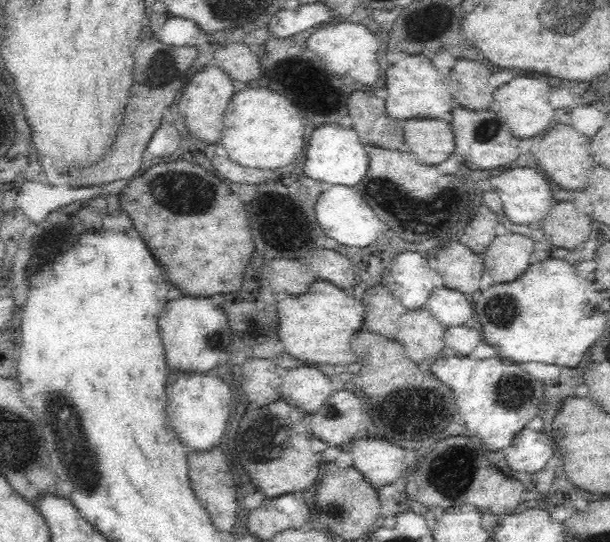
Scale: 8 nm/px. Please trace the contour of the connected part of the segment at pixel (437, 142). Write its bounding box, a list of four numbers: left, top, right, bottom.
[401,119,455,165]

